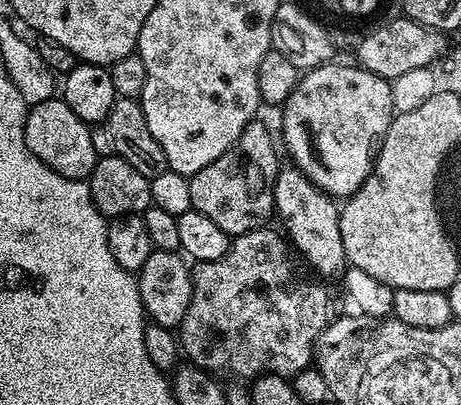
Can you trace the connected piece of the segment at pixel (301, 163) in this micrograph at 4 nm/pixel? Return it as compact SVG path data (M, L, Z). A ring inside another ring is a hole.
M356 63L336 64L309 69L297 81L294 91L282 106L284 145L292 156L291 164L305 173L322 192L333 199L347 199L360 190L360 185L370 175L372 162L380 151L380 141L392 122L394 108L389 78L379 77Z

